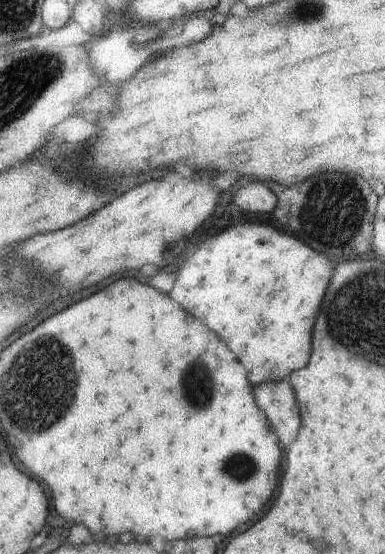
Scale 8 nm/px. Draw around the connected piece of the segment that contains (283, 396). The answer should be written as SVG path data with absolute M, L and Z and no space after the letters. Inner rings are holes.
M284 379L268 381L256 385L253 393L256 405L264 411L270 425L274 427L278 441L282 445L292 443L300 427L300 415L292 386Z

